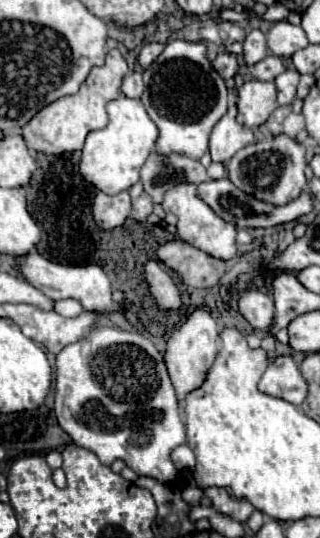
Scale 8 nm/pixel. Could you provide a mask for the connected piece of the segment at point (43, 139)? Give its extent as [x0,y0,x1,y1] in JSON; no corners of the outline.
[23,50,127,156]

